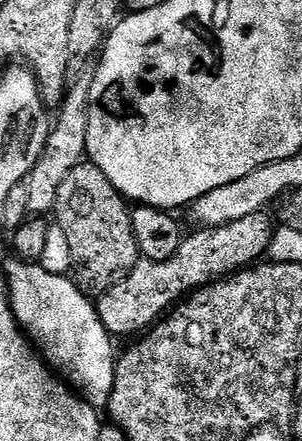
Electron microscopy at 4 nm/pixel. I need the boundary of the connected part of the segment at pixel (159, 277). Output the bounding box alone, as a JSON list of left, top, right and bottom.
[95,212,274,338]

